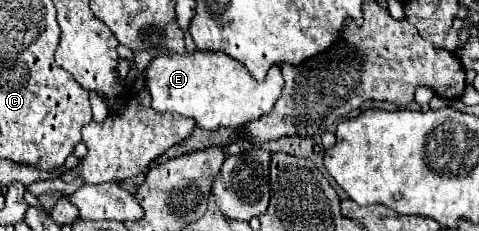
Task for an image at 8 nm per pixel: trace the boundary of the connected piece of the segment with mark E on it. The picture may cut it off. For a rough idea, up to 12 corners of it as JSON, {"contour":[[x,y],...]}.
{"contour":[[227,54],[157,56],[151,106],[195,126],[237,128],[271,112],[283,78],[257,82]]}

